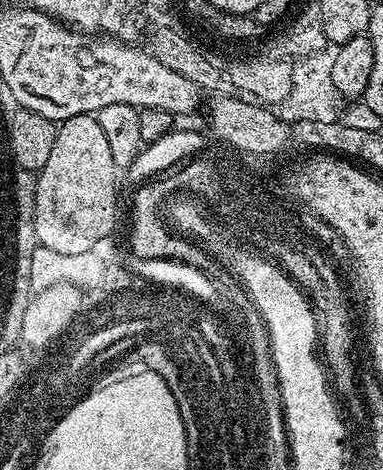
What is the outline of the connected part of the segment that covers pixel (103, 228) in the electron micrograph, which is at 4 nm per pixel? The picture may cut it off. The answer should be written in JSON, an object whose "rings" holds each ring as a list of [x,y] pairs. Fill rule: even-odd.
{"rings":[[[82,114],[81,116],[73,116],[65,121],[58,123],[57,140],[53,140],[53,153],[49,155],[49,161],[45,163],[45,168],[37,171],[37,196],[35,197],[35,227],[37,228],[37,240],[40,247],[45,251],[52,250],[52,255],[62,256],[65,252],[89,252],[96,249],[111,234],[111,229],[115,226],[115,213],[121,208],[121,190],[117,185],[115,187],[115,177],[117,171],[113,164],[113,155],[109,152],[109,143],[105,140],[105,131],[101,128],[98,117],[94,114]]]}

